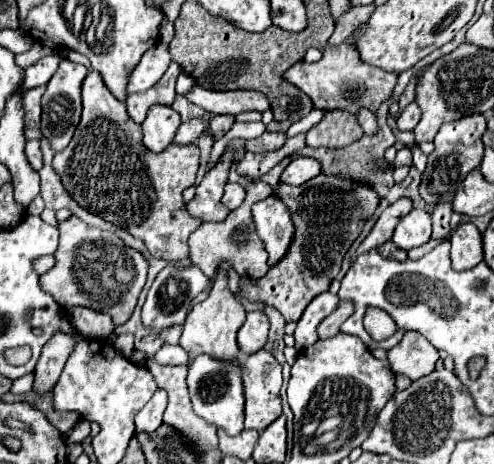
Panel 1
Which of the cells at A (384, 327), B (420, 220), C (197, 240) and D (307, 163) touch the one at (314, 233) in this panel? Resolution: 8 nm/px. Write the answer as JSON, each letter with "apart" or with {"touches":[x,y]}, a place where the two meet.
{"A":"apart","B":"apart","C":{"touches":[256,276]},"D":{"touches":[301,183]}}

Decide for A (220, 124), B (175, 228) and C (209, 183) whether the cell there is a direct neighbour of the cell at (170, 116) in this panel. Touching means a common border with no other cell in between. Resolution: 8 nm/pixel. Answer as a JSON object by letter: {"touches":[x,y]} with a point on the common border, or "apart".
{"A":"apart","B":{"touches":[147,147]},"C":"apart"}

